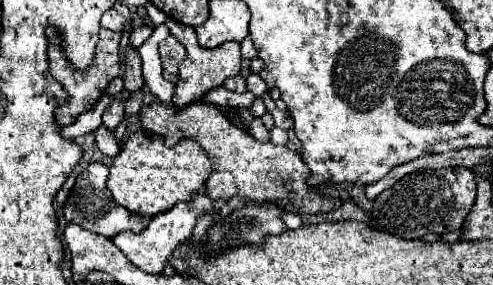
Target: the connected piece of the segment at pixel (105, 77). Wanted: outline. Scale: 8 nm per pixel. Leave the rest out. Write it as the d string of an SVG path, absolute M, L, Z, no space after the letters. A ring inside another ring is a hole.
M46 29L46 35L48 35L48 41L50 41L50 47L48 47L48 61L50 61L50 73L52 77L62 83L62 87L66 89L70 101L66 105L62 105L58 111L56 111L56 119L60 125L70 125L76 121L76 117L84 111L88 111L100 97L102 93L106 91L108 83L120 75L120 57L118 57L118 43L120 43L120 33L116 31L110 31L110 29L100 29L100 41L96 45L96 55L94 55L94 63L88 71L76 71L74 67L68 67L66 63L66 57L64 53L60 51L60 41L56 39L56 31L54 29Z

